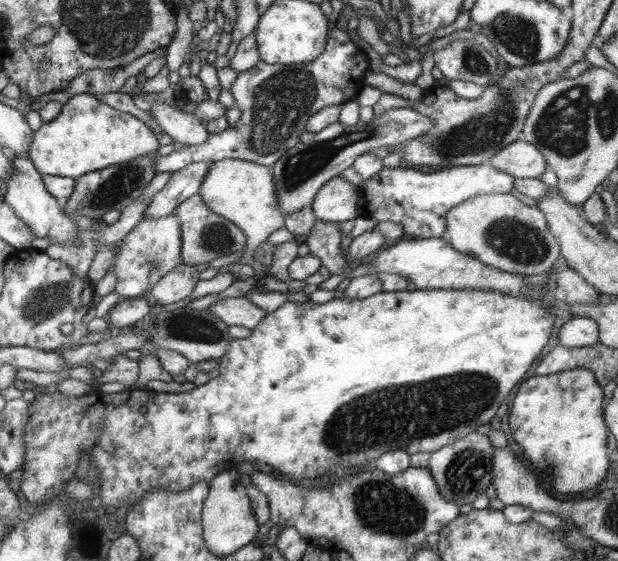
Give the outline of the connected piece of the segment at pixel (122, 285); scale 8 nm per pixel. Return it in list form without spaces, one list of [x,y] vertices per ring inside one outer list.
[[[174,213],[163,218],[142,220],[119,241],[114,250],[113,274],[116,276],[116,294],[120,298],[133,299],[142,298],[146,292],[153,290],[167,273],[183,264],[181,246],[181,225]]]

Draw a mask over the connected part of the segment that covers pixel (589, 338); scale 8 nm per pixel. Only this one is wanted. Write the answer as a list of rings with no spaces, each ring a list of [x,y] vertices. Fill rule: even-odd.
[[[572,316],[558,334],[559,344],[566,347],[585,347],[598,343],[599,327],[590,317]]]

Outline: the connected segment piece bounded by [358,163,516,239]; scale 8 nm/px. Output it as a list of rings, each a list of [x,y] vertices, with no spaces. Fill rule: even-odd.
[[[488,163],[454,166],[432,173],[422,172],[416,167],[384,167],[374,178],[358,185],[360,216],[400,224],[405,239],[440,238],[447,229],[445,217],[454,206],[482,195],[508,194],[514,188],[515,179],[510,173]]]

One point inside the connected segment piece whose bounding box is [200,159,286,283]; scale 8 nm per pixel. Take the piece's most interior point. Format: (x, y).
(245, 193)

